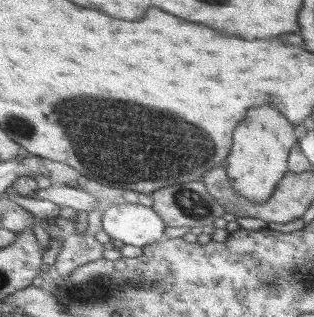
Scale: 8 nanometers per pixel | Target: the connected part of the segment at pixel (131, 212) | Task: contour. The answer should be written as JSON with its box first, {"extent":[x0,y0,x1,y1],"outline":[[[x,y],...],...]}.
{"extent":[101,203,167,247],"outline":[[[132,203],[106,210],[101,225],[112,240],[140,247],[165,238],[164,229],[167,227],[152,207]]]}

